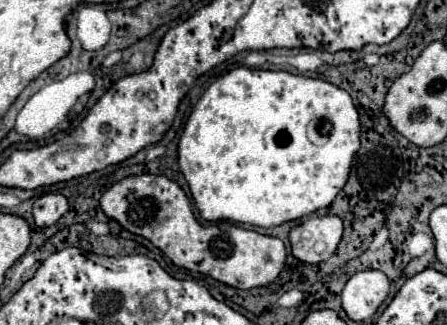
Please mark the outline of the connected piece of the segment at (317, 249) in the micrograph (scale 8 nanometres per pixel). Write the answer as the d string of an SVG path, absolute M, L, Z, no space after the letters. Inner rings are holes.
M336 215L312 217L290 231L292 255L302 263L326 261L342 237L342 219Z

